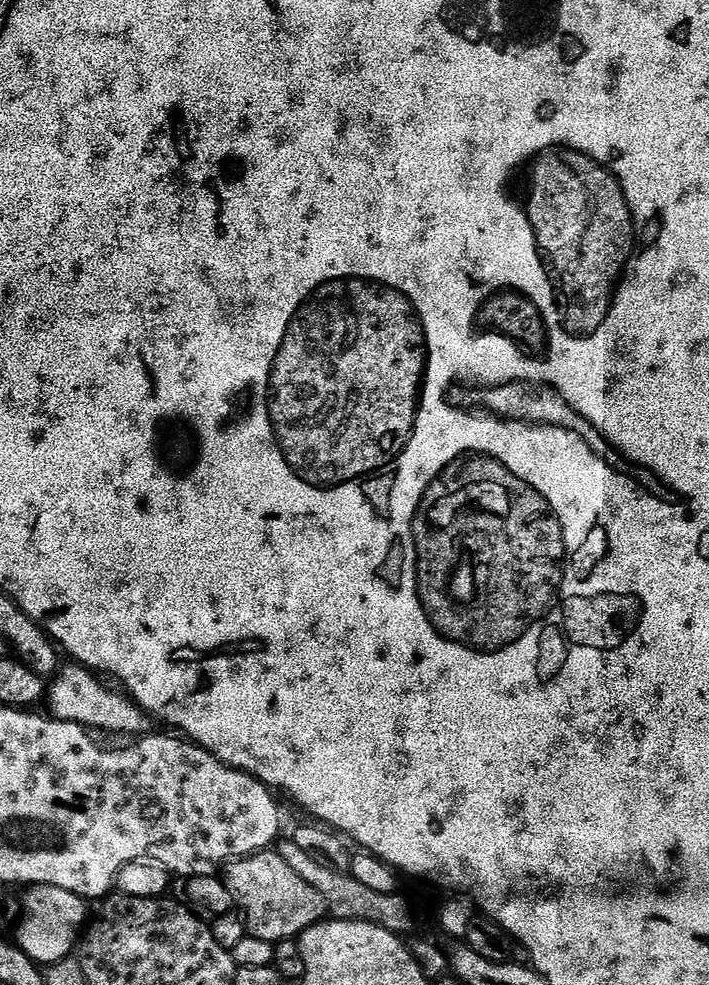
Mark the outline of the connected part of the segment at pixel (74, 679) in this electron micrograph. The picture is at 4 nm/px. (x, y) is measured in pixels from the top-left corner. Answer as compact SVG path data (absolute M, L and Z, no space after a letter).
M83 666L71 667L61 667L46 692L47 711L55 719L80 724L97 733L113 732L116 736L124 736L120 738L136 738L149 731L149 717L123 691L111 692L99 675Z

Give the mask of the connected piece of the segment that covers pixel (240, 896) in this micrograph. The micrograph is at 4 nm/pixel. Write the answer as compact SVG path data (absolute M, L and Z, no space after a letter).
M265 850L241 860L234 860L223 869L222 879L226 890L230 890L232 907L235 915L244 923L245 933L256 939L264 939L273 945L282 940L296 940L307 928L325 919L324 899L318 894L318 890L314 890L314 886L310 886L306 878L294 874L294 869L280 857L279 851Z

